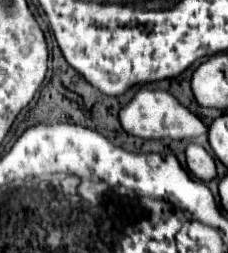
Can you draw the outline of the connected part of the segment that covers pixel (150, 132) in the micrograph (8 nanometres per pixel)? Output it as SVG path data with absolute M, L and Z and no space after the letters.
M146 88L138 90L136 96L120 110L118 120L124 132L144 140L162 140L162 138L186 140L186 138L208 134L208 126L188 108L184 108L170 92L164 92L164 90L146 90Z

